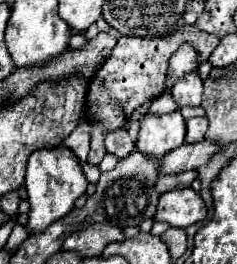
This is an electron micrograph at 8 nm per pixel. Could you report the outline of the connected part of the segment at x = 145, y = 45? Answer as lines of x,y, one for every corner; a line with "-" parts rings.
188,26
168,38
130,38
122,36
118,44
114,46
112,54
108,60
96,70
96,74
90,78
88,84
88,96
86,96
86,112
88,118
94,122
102,122
106,130
118,130
126,126
130,120
130,114
142,106
148,100
158,98
164,92
164,80
166,80
166,70
168,70
168,60
170,56
178,50
182,42
194,44
198,50
198,60
206,62
208,56
214,52
218,46
220,38
208,32
198,30
196,26

